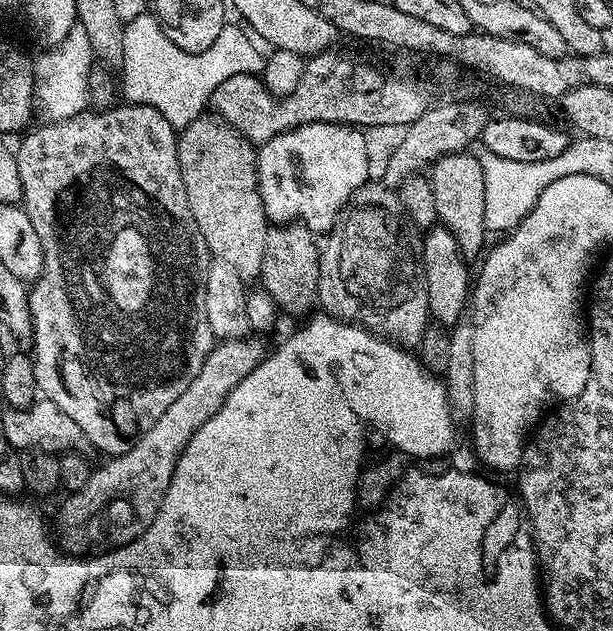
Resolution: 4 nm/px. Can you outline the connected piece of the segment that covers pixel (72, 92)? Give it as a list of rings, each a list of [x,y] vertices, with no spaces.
[[[75,25],[57,46],[43,51],[43,55],[38,60],[35,58],[32,63],[37,106],[50,121],[76,117],[90,107],[88,73],[96,66],[94,50],[84,29]]]

